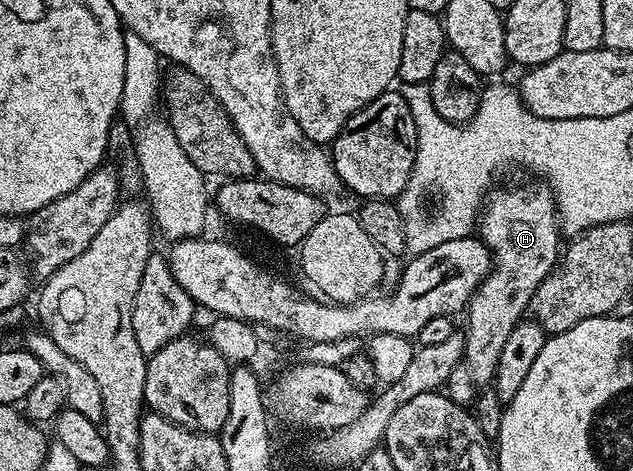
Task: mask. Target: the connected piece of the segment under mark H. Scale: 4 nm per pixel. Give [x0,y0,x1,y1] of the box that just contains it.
[463,182,563,386]

